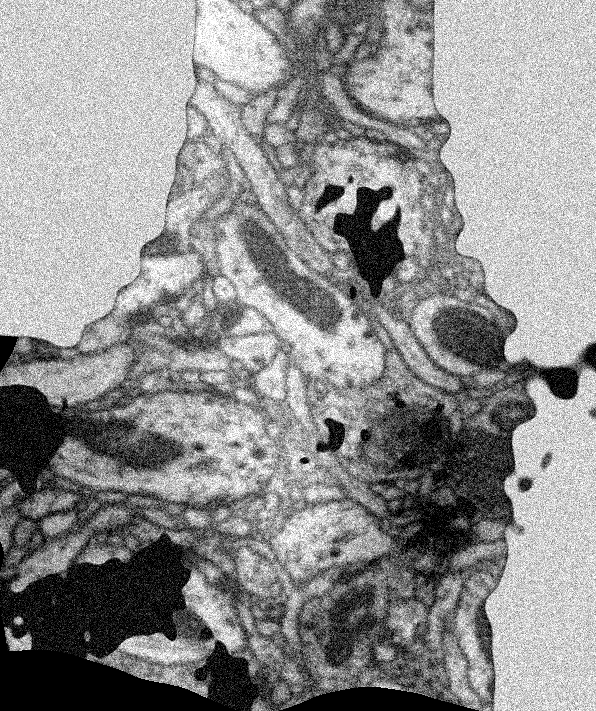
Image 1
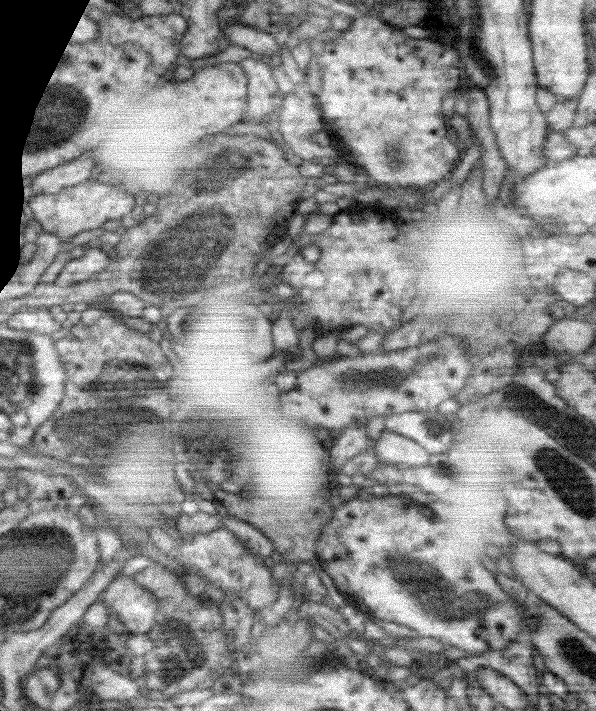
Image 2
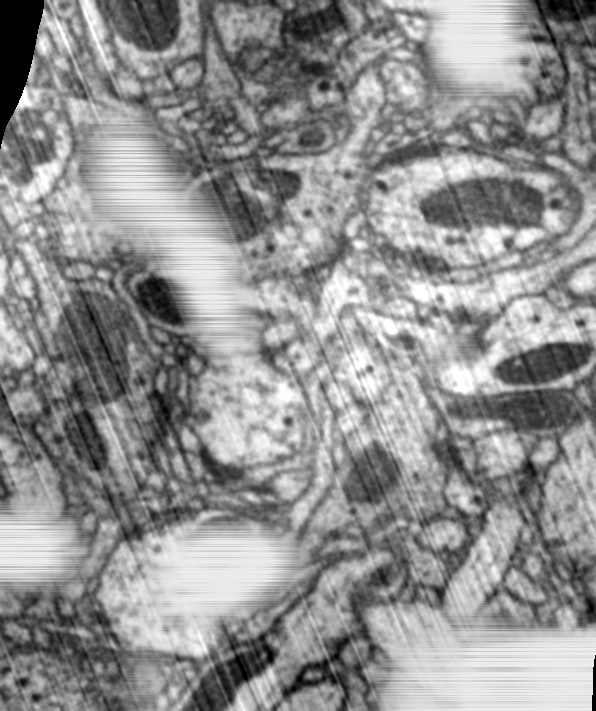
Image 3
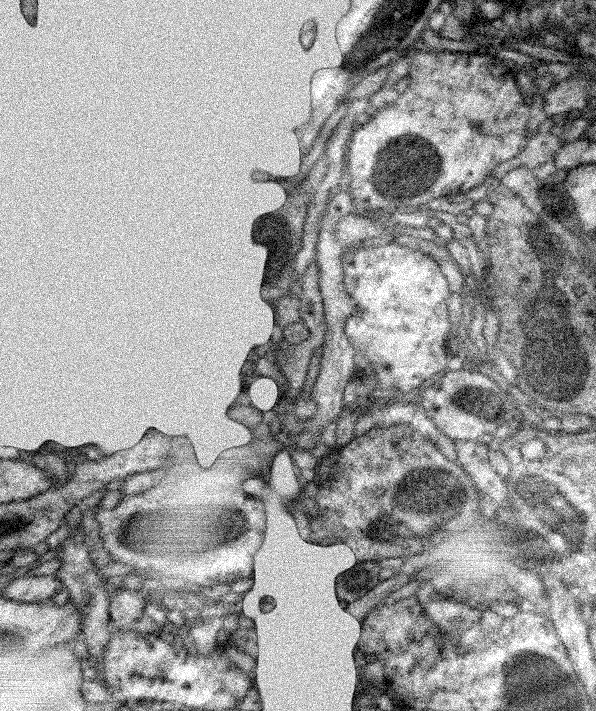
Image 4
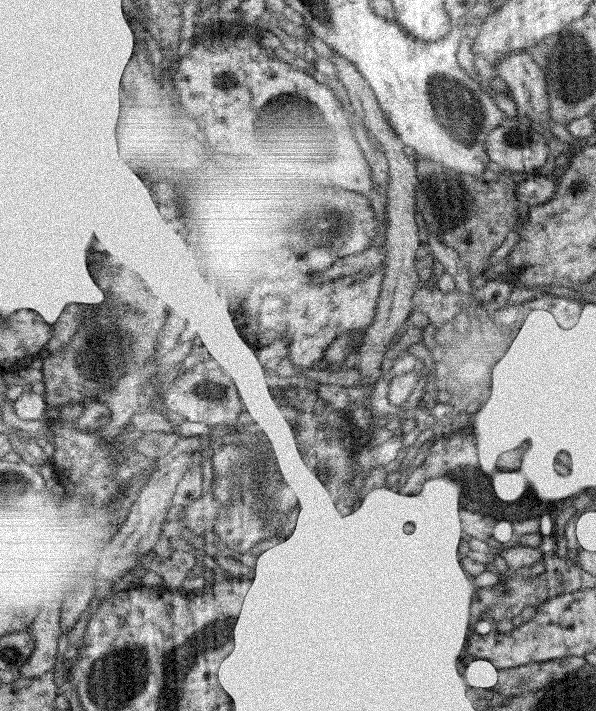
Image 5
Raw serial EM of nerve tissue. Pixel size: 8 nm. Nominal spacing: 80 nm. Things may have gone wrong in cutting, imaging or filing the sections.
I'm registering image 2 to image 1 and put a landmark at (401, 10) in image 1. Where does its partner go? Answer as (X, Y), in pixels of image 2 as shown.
(439, 80)

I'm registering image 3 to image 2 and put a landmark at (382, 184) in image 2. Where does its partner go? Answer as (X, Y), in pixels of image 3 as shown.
(224, 512)

